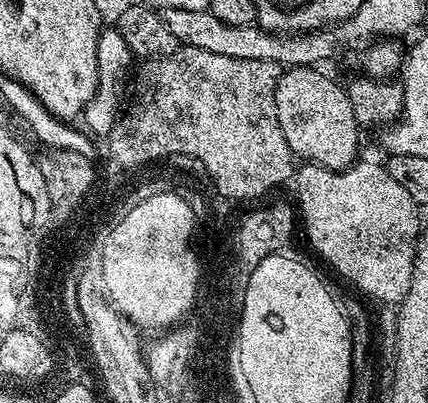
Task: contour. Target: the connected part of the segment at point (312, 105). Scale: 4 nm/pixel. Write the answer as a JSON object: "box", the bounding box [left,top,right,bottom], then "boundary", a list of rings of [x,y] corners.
{"box":[274,66,362,170],"boundary":[[[290,66],[282,73],[274,90],[279,128],[283,128],[283,136],[287,136],[287,144],[298,159],[305,158],[301,160],[328,170],[346,170],[358,161],[357,145],[361,142],[362,131],[355,120],[355,112],[351,112],[351,100],[347,100],[345,86],[328,78],[321,70],[324,69],[317,66]]]}

